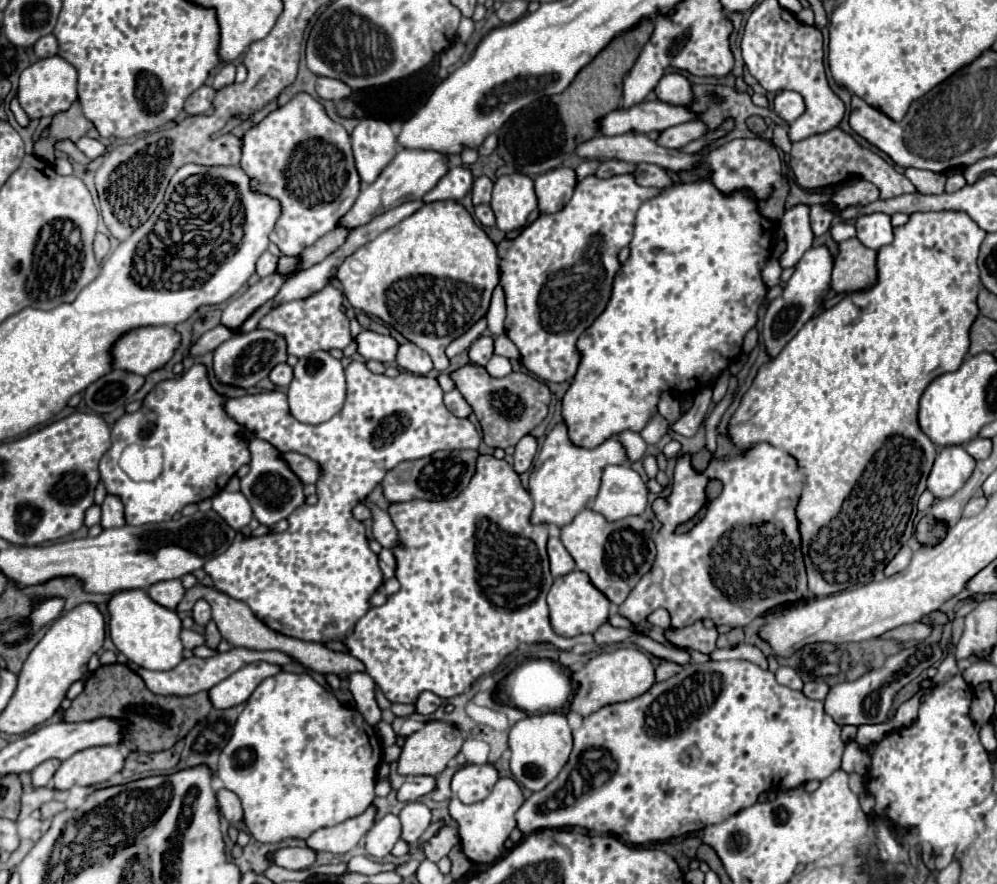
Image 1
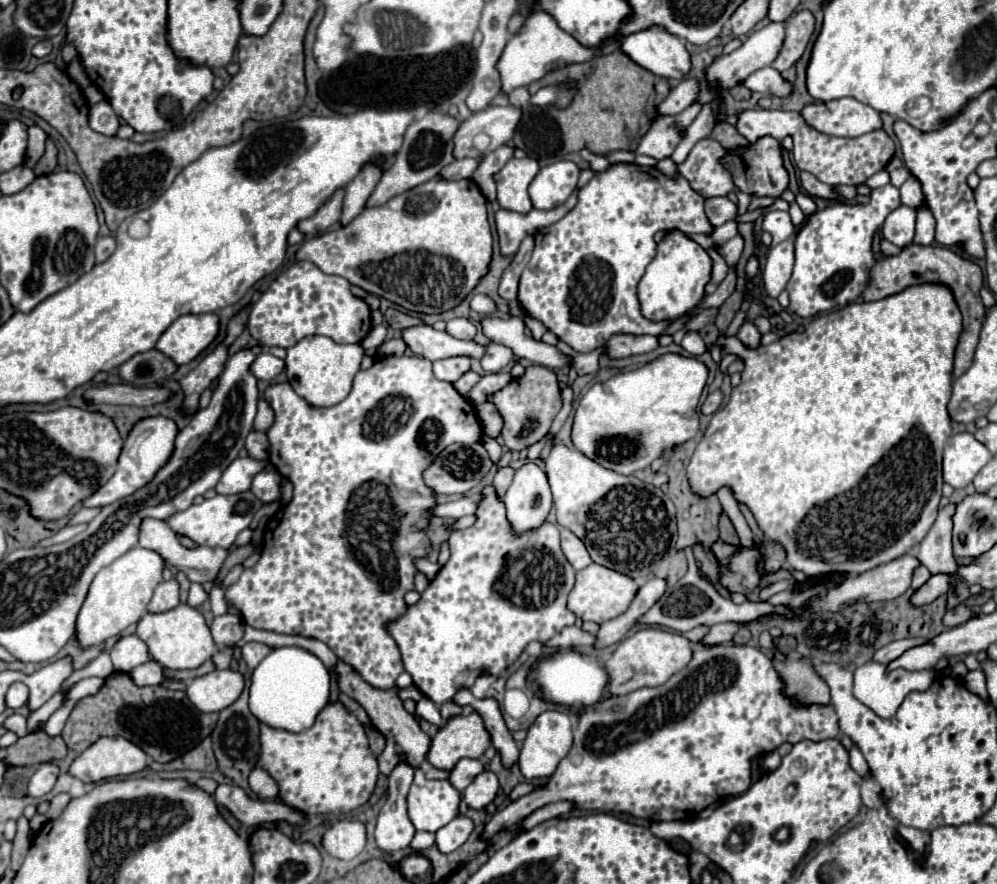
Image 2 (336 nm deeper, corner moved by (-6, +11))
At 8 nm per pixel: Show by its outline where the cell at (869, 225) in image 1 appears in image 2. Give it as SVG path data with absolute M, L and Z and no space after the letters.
M899 206L897 210L893 210L885 224L883 224L883 236L893 242L899 248L905 248L909 244L913 244L913 236L915 236L915 208L909 206Z

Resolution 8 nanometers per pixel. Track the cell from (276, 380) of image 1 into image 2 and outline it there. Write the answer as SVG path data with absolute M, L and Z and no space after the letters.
M261 352L253 364L249 366L251 374L257 378L257 380L273 380L277 374L281 374L285 368L285 362L275 358L273 354L269 352Z

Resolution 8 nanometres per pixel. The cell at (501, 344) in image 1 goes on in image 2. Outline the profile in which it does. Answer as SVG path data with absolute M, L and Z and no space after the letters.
M457 356L457 358L445 358L445 360L437 360L433 362L433 372L439 380L445 380L445 382L455 382L457 378L461 378L467 370L469 370L469 358L463 358L463 356Z

